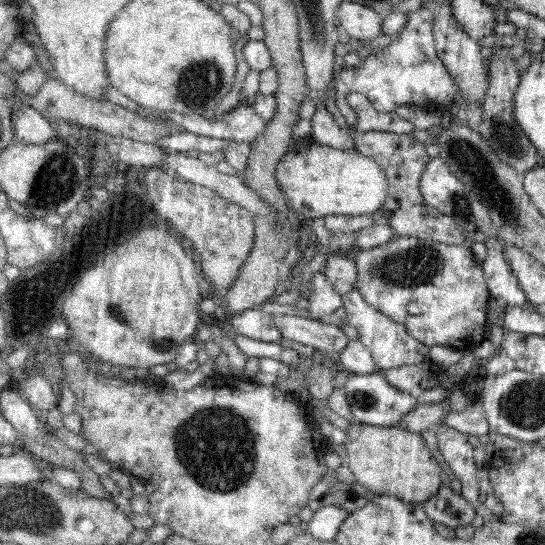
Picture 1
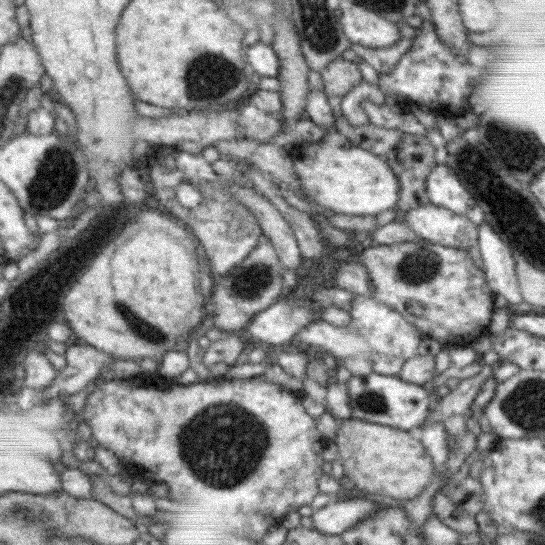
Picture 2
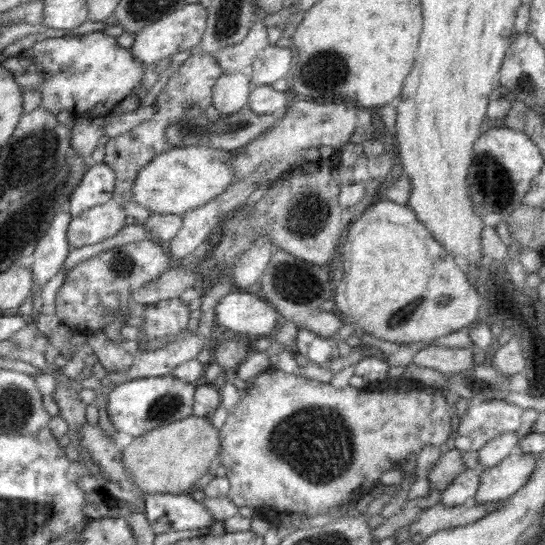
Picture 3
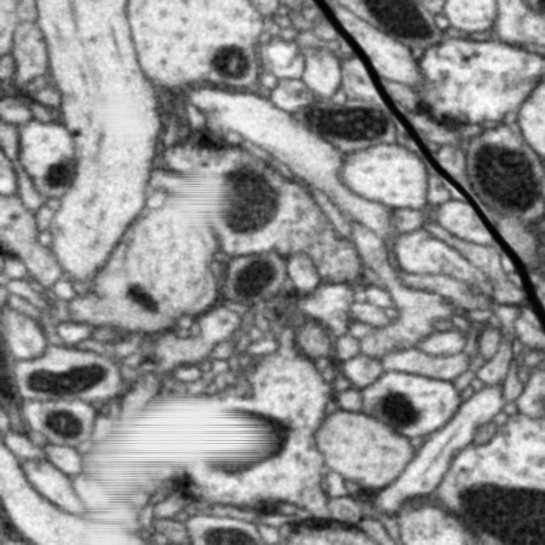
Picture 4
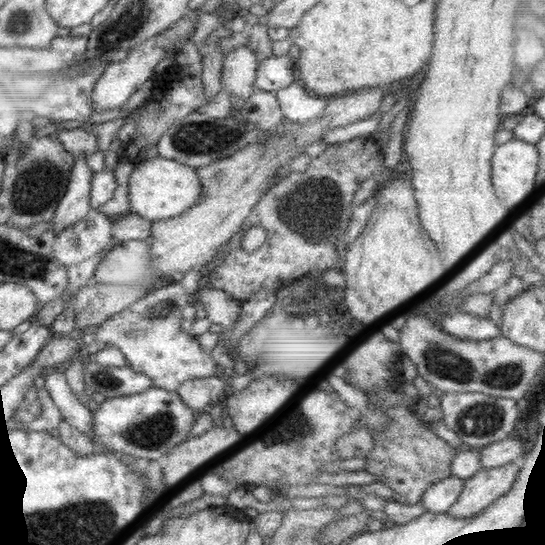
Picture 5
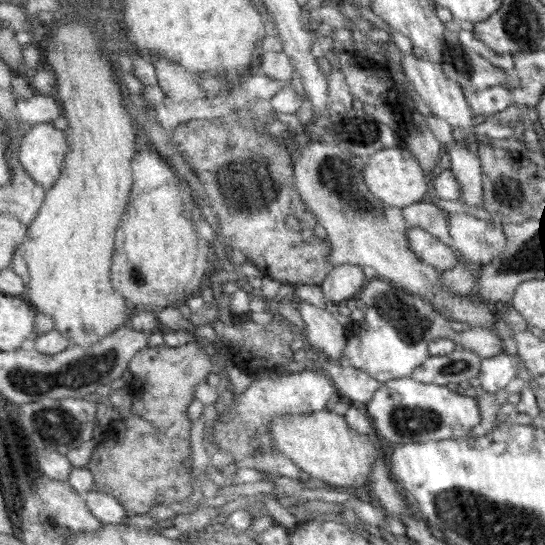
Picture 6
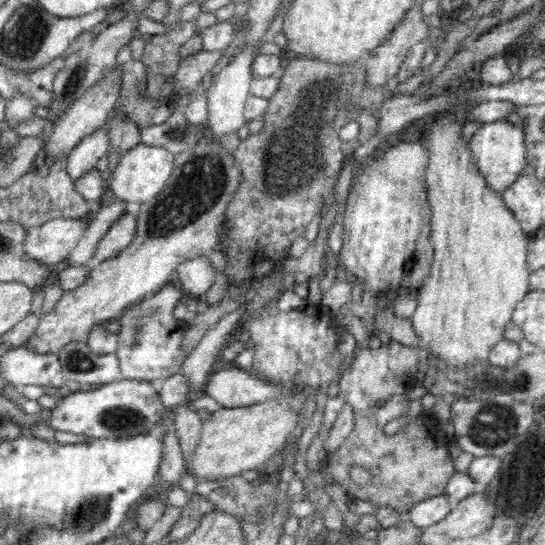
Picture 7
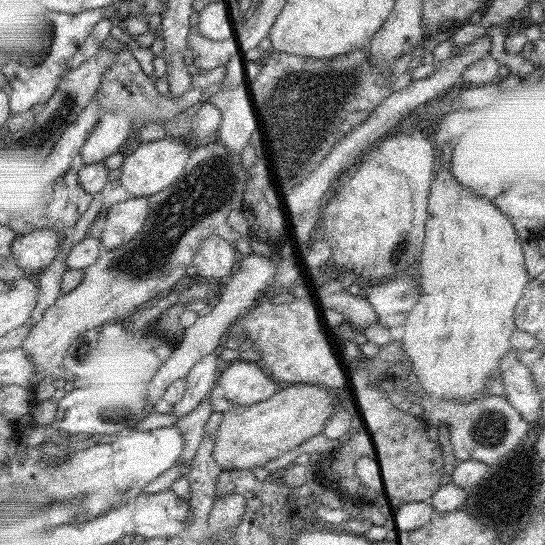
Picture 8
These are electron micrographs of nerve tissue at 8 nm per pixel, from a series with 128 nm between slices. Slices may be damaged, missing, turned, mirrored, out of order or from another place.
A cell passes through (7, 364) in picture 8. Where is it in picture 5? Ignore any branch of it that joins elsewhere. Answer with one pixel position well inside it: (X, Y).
(73, 412)

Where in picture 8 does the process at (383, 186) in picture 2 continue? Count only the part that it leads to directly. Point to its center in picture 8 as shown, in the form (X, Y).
(147, 170)

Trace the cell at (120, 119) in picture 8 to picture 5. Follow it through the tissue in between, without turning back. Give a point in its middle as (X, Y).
(74, 205)

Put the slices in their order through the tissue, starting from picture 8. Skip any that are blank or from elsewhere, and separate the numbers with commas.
8, 7, 6, 5, 4, 3, 2, 1

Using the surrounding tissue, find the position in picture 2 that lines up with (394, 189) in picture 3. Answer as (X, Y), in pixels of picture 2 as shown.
(150, 189)

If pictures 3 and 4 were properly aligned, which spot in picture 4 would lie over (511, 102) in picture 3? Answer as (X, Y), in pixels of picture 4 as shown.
(38, 99)

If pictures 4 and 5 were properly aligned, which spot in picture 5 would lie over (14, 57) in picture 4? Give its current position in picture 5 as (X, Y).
(543, 72)

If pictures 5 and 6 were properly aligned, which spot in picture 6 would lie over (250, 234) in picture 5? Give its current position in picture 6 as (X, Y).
(303, 222)

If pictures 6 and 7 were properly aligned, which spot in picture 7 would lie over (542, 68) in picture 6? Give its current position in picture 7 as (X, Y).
(2, 68)

